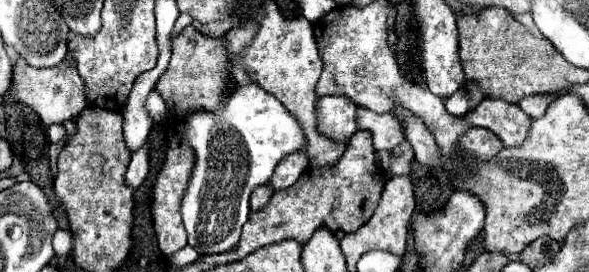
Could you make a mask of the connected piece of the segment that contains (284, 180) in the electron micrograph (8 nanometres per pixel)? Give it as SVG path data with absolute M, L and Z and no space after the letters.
M293 152L289 156L285 156L279 166L275 168L275 174L271 178L271 184L275 190L283 190L289 188L299 176L301 172L309 166L309 158L305 152Z

